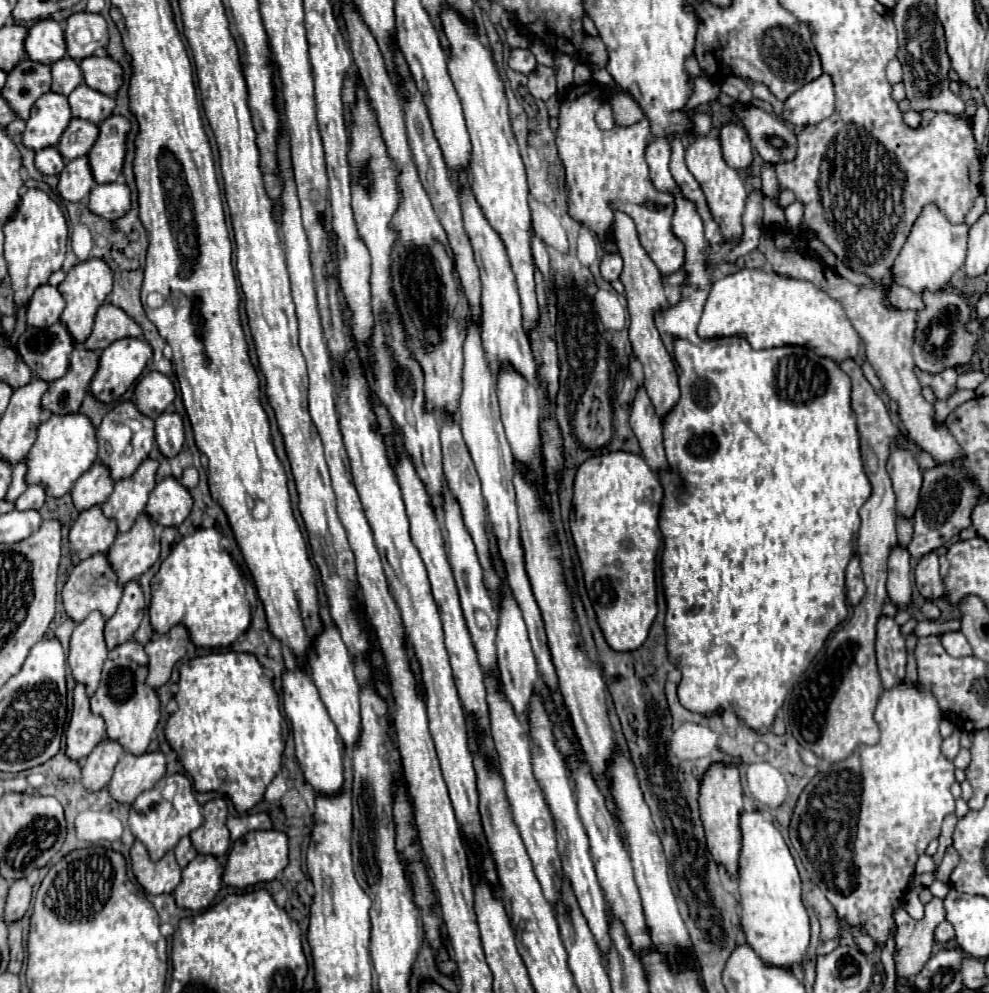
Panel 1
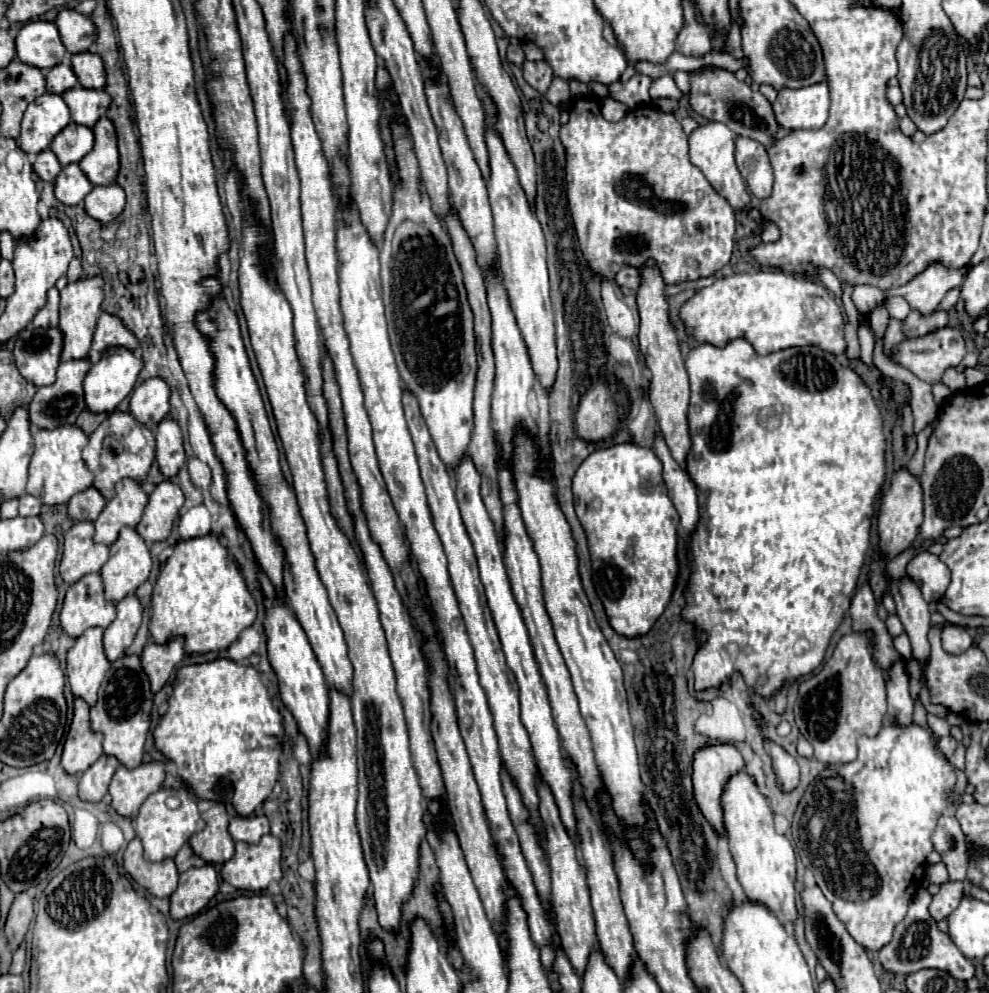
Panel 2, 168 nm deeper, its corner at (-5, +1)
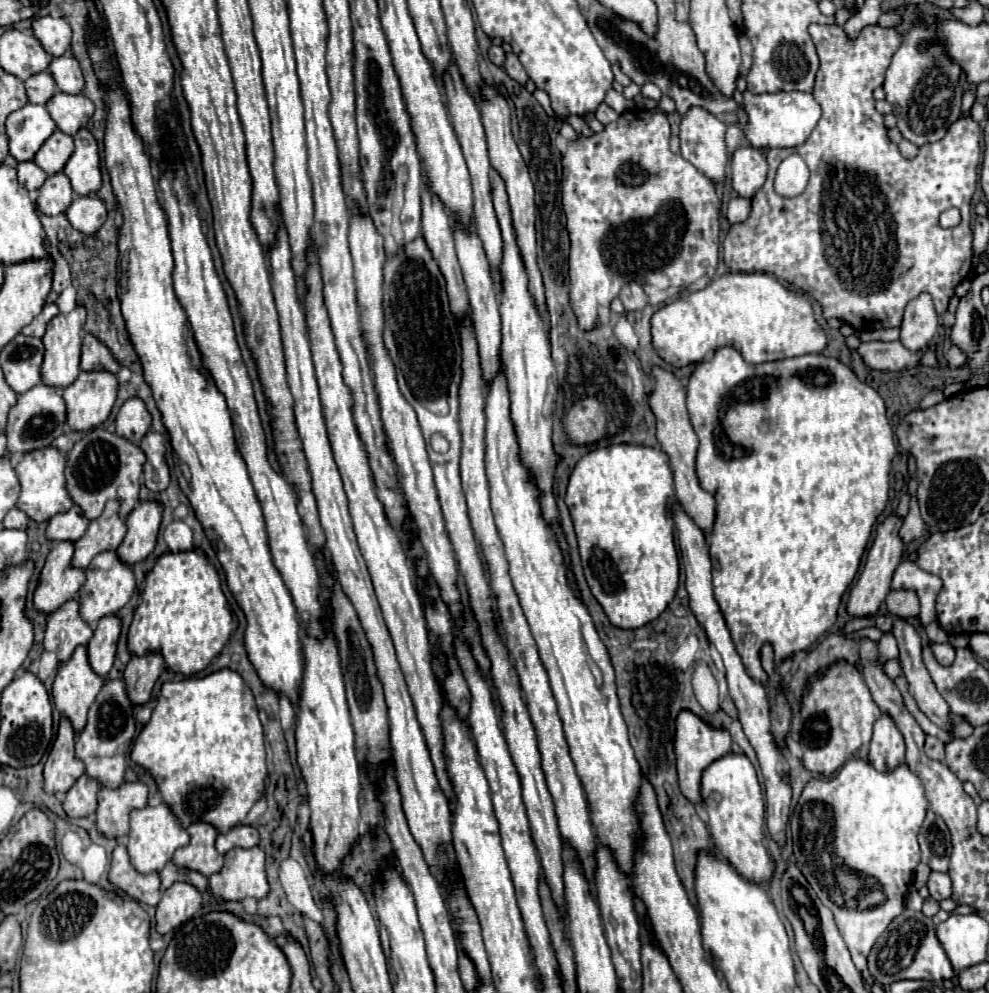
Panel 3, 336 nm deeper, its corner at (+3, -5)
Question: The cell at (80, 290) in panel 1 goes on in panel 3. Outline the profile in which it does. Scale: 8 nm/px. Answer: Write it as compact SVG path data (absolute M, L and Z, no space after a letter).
M76 306L70 314L58 314L56 318L52 318L48 322L46 334L42 338L44 342L44 362L40 368L42 374L42 382L46 386L54 386L54 388L66 388L70 386L76 376L80 374L80 348L82 348L82 338L84 338L84 320L86 320L86 308L84 306Z

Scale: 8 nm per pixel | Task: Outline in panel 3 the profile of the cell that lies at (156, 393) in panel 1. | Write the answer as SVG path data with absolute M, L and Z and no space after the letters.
M130 398L122 404L116 416L116 434L132 444L140 444L144 434L150 430L150 424L152 424L152 416L146 410L144 402Z

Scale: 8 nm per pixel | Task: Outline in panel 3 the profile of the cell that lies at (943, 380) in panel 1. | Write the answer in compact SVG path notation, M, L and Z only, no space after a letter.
M864 342L858 346L858 354L872 370L904 370L920 362L924 350L908 352L900 342Z

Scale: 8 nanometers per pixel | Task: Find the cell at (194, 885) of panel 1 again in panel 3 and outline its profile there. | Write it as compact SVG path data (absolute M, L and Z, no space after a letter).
M188 882L172 884L156 906L156 930L168 934L176 926L190 920L202 906L202 894Z

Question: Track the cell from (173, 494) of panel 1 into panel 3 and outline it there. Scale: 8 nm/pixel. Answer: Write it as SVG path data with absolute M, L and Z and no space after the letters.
M140 502L126 518L126 536L116 548L120 562L132 566L142 562L156 546L156 536L162 520L160 502Z

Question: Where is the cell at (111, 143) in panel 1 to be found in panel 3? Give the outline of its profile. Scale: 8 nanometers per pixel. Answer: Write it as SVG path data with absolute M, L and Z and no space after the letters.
M80 128L80 132L74 136L74 152L64 166L64 174L70 178L72 190L80 196L88 196L100 190L102 180L98 144L86 128Z

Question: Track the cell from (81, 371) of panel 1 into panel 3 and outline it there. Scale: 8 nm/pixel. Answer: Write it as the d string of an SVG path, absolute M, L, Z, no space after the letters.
M38 384L26 394L20 394L16 404L10 408L6 426L6 438L8 438L6 450L8 454L26 454L38 448L46 448L62 434L64 424L66 424L66 404L62 400L62 390Z

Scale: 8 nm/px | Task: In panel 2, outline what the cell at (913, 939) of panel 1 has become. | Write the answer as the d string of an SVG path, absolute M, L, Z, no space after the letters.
M944 882L940 886L940 892L934 896L932 904L930 904L930 916L940 922L944 918L950 916L950 912L958 906L960 896L962 896L964 884L962 882Z

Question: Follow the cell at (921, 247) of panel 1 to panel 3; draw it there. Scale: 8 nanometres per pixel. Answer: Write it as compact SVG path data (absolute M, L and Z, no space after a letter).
M928 294L908 302L904 322L900 326L900 342L910 352L918 352L930 344L938 330L938 316Z

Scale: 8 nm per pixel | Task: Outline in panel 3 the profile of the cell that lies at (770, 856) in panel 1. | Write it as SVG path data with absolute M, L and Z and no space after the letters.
M730 752L718 760L714 760L702 774L700 782L700 796L702 796L702 806L708 812L708 830L712 834L712 840L720 854L742 874L748 876L748 880L756 880L756 884L768 882L774 870L774 862L768 856L768 850L764 846L764 798L762 798L762 788L756 778L756 770L752 762L748 760L746 754L736 754Z

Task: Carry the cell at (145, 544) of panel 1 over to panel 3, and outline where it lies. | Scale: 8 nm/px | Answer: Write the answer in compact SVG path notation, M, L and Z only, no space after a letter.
M102 552L86 568L86 582L76 596L76 600L80 604L80 618L86 624L94 626L100 618L116 614L130 600L134 588L136 588L136 580L134 580L130 566L122 564L120 558L116 556L116 552Z

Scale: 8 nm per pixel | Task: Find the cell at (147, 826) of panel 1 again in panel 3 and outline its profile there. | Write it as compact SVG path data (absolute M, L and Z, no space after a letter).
M160 804L156 808L142 808L132 812L130 816L130 834L128 834L128 854L132 860L132 866L140 874L150 874L150 872L160 872L164 864L172 858L172 854L186 846L190 840L188 832L182 828L180 820L172 814L172 810L166 804Z

